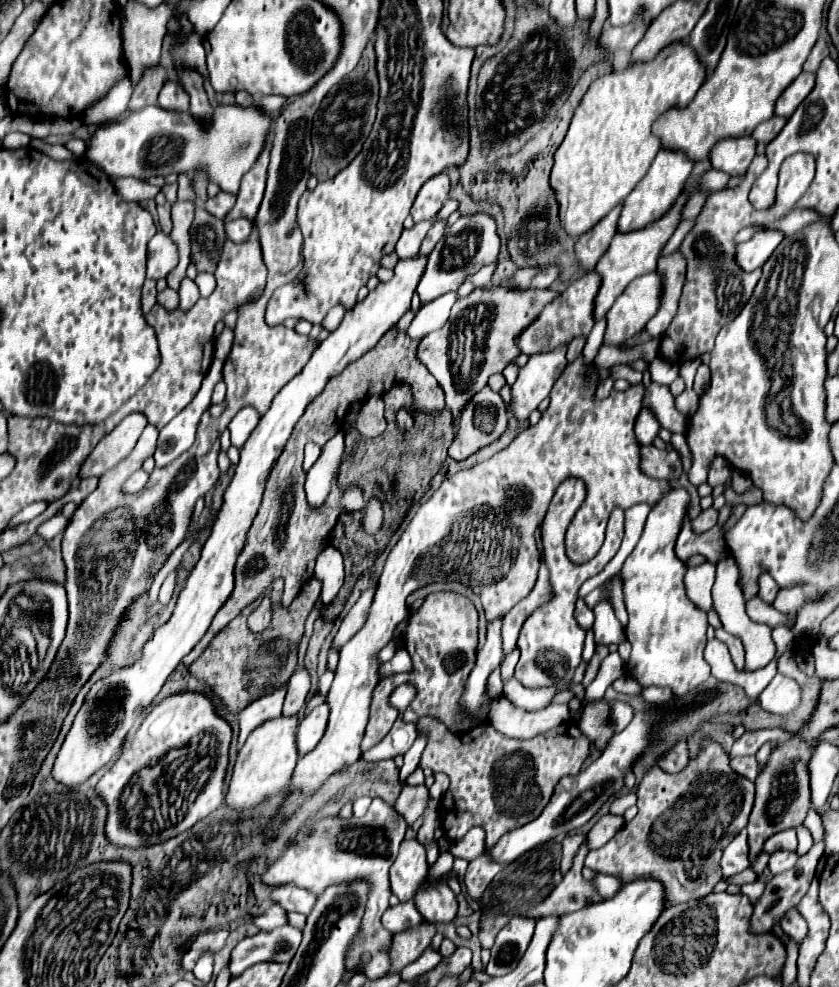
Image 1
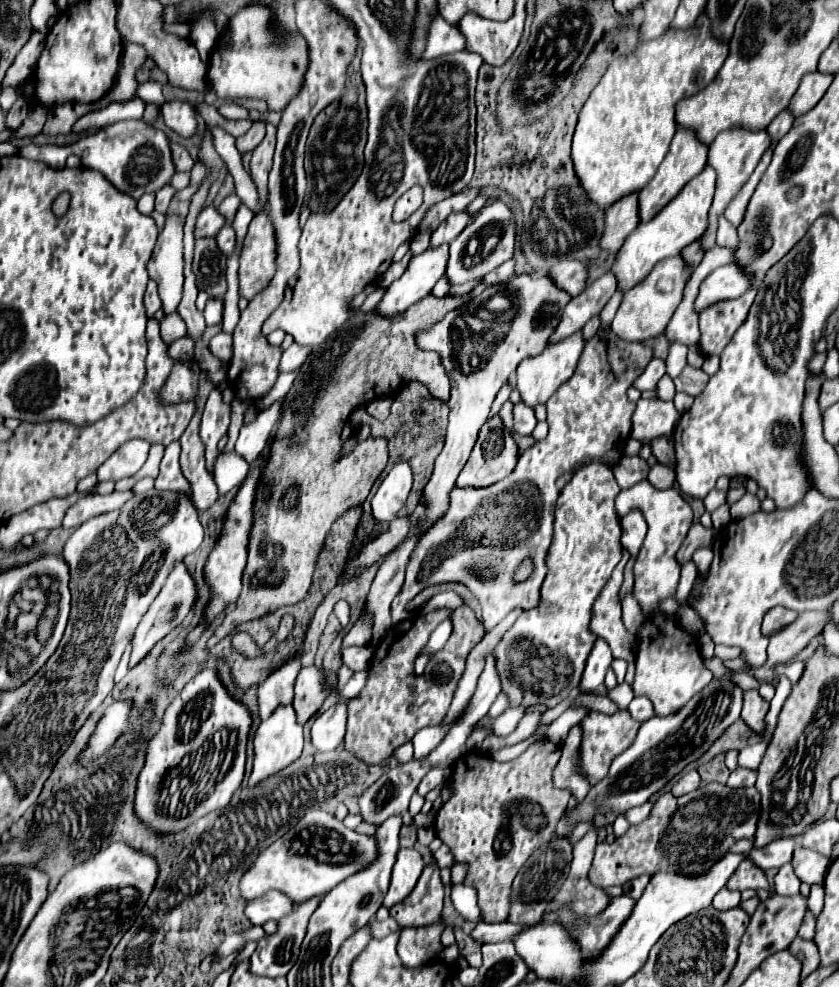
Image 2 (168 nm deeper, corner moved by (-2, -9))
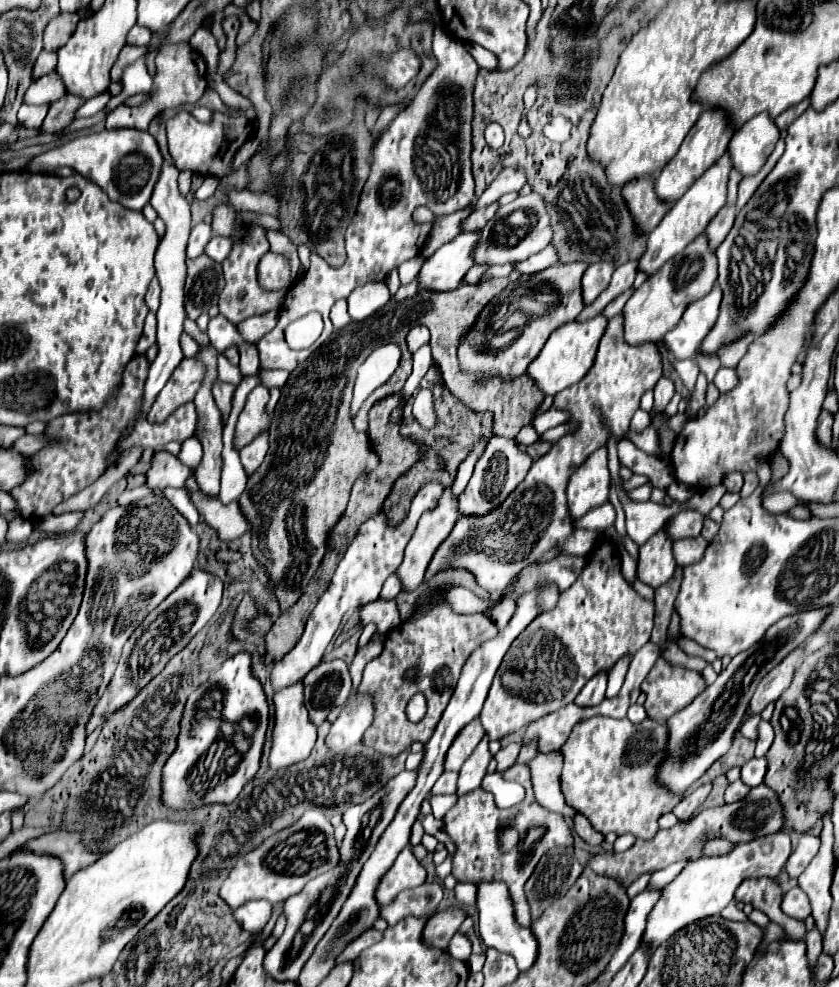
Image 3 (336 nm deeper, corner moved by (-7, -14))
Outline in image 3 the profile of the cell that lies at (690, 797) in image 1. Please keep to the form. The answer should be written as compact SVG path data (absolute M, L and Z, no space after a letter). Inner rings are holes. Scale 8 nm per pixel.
M759 784L759 786L751 788L751 792L743 800L703 810L689 820L679 820L673 828L659 830L651 840L637 838L635 844L621 854L615 854L615 852L591 854L587 866L593 872L613 878L627 888L631 882L635 882L645 872L655 872L655 870L667 868L669 864L675 864L675 862L699 860L703 856L703 844L713 838L723 838L733 844L743 844L753 838L775 834L781 828L783 828L783 810L779 810L779 800L775 798L775 792L771 792L765 784Z

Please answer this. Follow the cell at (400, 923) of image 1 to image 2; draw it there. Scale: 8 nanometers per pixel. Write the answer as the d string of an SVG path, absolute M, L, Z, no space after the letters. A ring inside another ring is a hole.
M388 917L386 921L376 921L376 919L372 919L372 923L370 923L370 931L372 931L372 937L374 939L382 939L382 937L386 937L388 933L394 933L394 931L398 931L400 927L398 927L398 923L392 919L392 917Z

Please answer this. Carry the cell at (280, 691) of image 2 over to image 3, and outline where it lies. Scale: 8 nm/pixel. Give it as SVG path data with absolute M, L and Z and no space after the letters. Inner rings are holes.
M427 482L421 486L421 490L417 492L417 496L413 498L411 502L411 510L407 514L407 518L391 528L387 526L385 522L385 516L379 512L375 518L367 520L361 528L359 528L359 534L355 536L355 540L349 544L343 560L339 562L337 570L335 570L335 576L329 584L329 588L325 590L325 594L319 598L317 606L313 608L313 612L309 614L309 620L307 620L307 626L305 626L305 632L301 636L301 640L297 642L297 646L279 662L275 662L273 670L271 670L271 686L275 692L283 690L283 688L289 688L289 686L295 686L303 680L303 676L321 662L323 658L323 652L327 648L327 644L331 642L335 630L339 628L341 624L341 618L345 616L345 612L349 608L359 608L361 604L367 604L367 602L373 602L379 598L379 592L381 592L381 586L383 582L395 574L395 570L399 568L401 560L403 560L403 552L405 552L405 546L407 542L411 540L415 528L417 528L417 522L421 518L421 514L429 508L435 506L439 494L443 492L443 486L437 484L437 482Z

